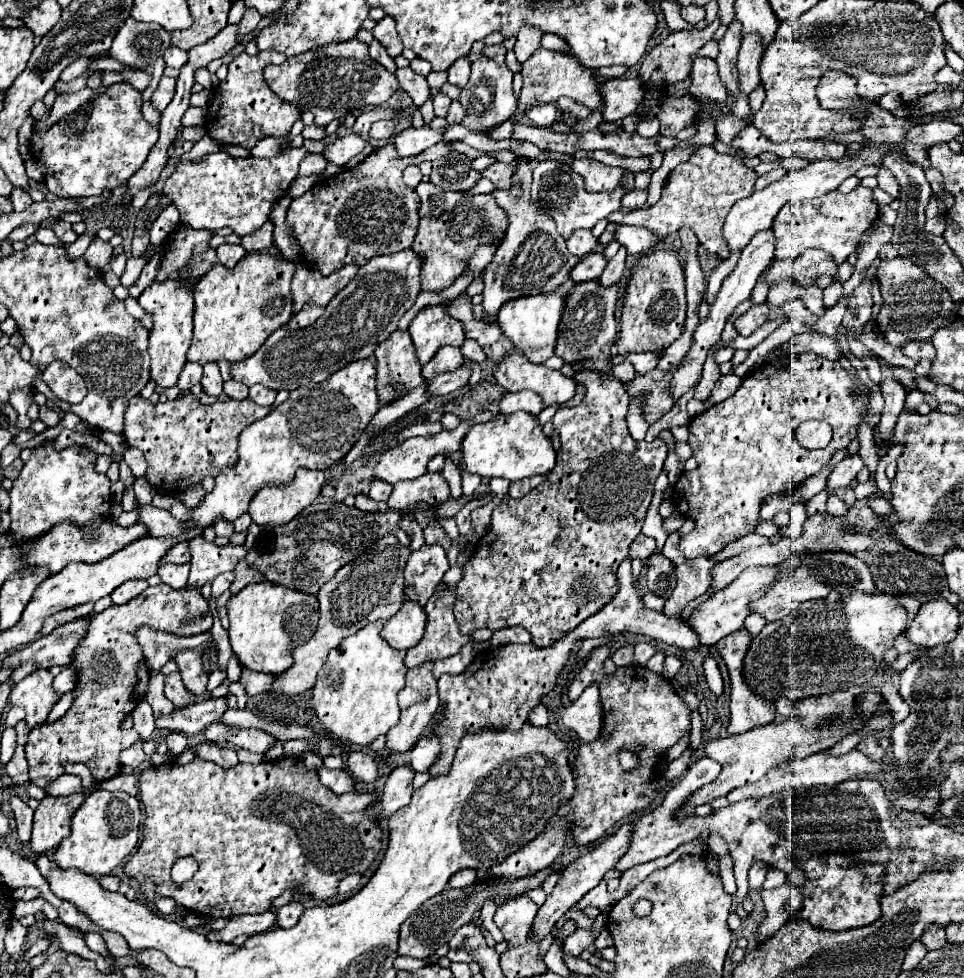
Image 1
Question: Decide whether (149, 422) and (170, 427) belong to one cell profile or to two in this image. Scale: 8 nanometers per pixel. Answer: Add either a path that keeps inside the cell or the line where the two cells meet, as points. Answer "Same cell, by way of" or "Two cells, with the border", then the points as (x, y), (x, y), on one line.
Same cell, by way of (167, 432)

